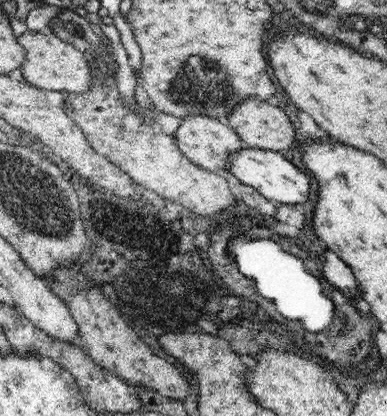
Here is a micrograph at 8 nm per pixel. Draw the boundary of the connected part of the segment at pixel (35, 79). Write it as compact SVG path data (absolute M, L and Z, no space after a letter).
M48 30L24 31L16 39L26 50L25 62L21 65L23 81L43 90L84 93L92 87L92 69L87 59L76 47L60 40Z

